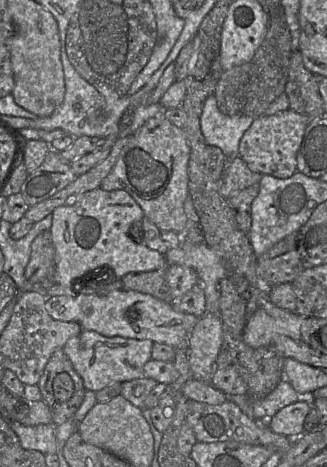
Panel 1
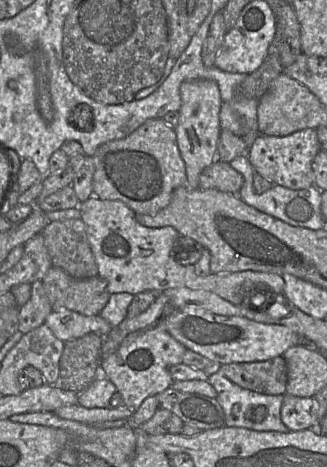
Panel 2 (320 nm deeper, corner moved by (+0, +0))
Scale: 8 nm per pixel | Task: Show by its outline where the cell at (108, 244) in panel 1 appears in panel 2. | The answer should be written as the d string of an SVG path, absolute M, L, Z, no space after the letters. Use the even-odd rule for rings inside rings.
M91 196L78 207L98 266L98 276L107 281L111 294L128 292L135 295L146 290L163 292L187 287L213 292L235 305L243 304L246 293L253 288L283 294L284 280L275 273L245 270L228 274L197 274L193 264L179 263L173 257L174 243L182 237L175 228L143 226L137 221L136 213L122 201Z

